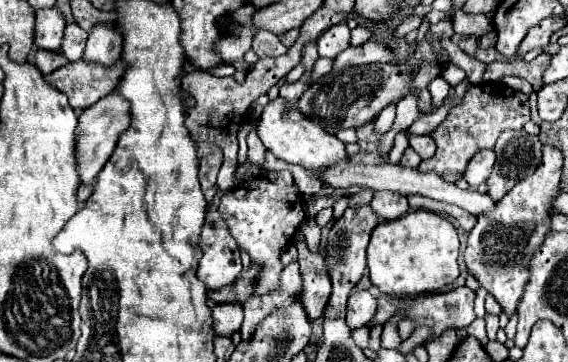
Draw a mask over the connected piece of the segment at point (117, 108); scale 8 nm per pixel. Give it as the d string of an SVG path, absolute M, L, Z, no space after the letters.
M114 92L96 102L94 106L86 108L78 116L78 168L80 168L80 178L84 184L92 184L96 174L102 170L102 166L108 162L110 154L114 152L114 146L118 142L118 136L130 126L130 102L122 98L122 94Z

